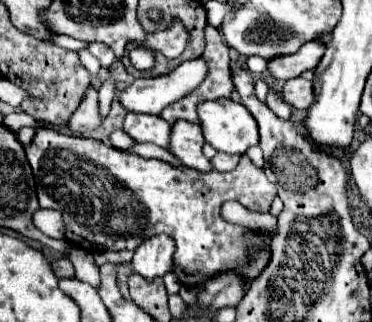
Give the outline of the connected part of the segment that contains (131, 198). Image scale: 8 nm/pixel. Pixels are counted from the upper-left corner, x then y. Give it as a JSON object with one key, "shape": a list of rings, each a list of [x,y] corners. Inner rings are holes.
{"shape":[[[37,128],[37,134],[25,152],[35,174],[39,206],[59,210],[63,214],[67,240],[87,252],[135,250],[151,234],[171,234],[177,242],[175,264],[179,266],[175,266],[175,274],[183,286],[197,286],[207,282],[211,276],[223,274],[223,270],[241,274],[241,278],[251,286],[271,260],[271,246],[259,232],[229,224],[219,214],[221,204],[227,200],[237,200],[253,212],[269,212],[271,200],[277,196],[277,190],[267,180],[265,172],[247,156],[241,156],[239,166],[231,172],[197,172],[187,166],[171,166],[163,160],[147,160],[137,154],[127,154],[99,140],[67,136],[45,128]]]}

